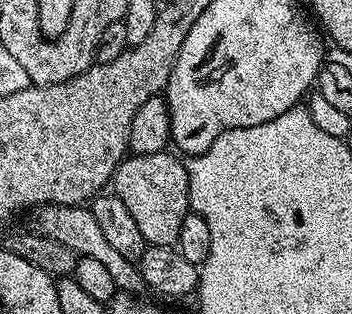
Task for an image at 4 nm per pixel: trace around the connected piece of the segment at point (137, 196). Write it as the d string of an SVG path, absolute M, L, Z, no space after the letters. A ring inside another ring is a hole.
M170 153L130 154L122 159L112 179L113 193L124 200L147 246L173 247L180 236L184 216L191 213L187 163L177 153Z

